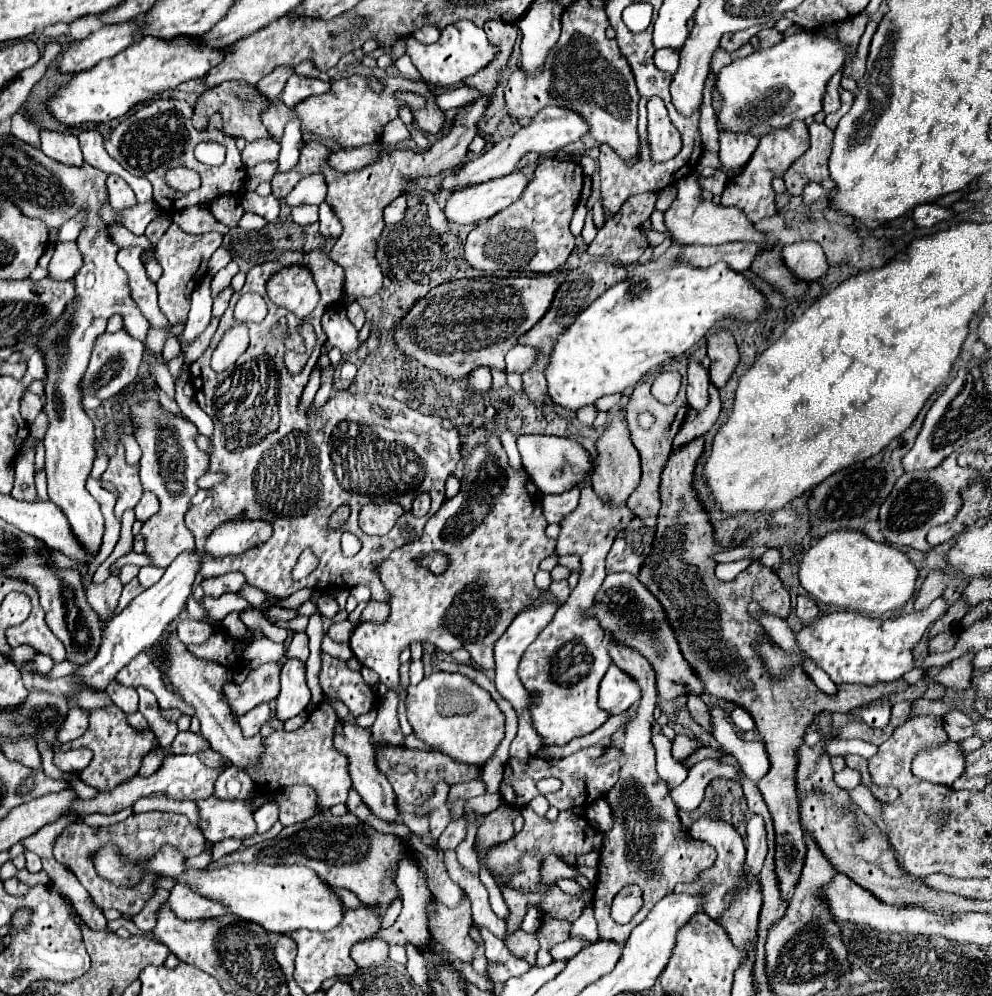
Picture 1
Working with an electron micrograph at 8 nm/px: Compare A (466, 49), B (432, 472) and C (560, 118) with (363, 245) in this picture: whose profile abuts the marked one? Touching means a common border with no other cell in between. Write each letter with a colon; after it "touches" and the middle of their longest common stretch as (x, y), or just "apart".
A: touches (489, 60)
B: touches (342, 268)
C: touches (454, 169)

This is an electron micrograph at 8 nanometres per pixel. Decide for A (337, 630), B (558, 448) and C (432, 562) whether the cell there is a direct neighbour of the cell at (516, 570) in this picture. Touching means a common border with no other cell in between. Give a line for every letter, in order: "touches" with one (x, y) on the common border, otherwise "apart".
A: touches (352, 633)
B: touches (532, 481)
C: touches (427, 567)

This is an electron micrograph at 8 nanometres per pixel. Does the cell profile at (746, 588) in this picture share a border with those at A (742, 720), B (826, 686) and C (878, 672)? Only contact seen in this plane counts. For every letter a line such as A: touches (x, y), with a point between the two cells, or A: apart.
A: touches (749, 713)
B: touches (815, 683)
C: touches (867, 684)

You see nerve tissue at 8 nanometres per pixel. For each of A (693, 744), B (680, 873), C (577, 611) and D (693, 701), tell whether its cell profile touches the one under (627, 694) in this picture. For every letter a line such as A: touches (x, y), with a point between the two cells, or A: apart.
A: apart
B: touches (631, 677)
C: touches (598, 696)
D: apart

